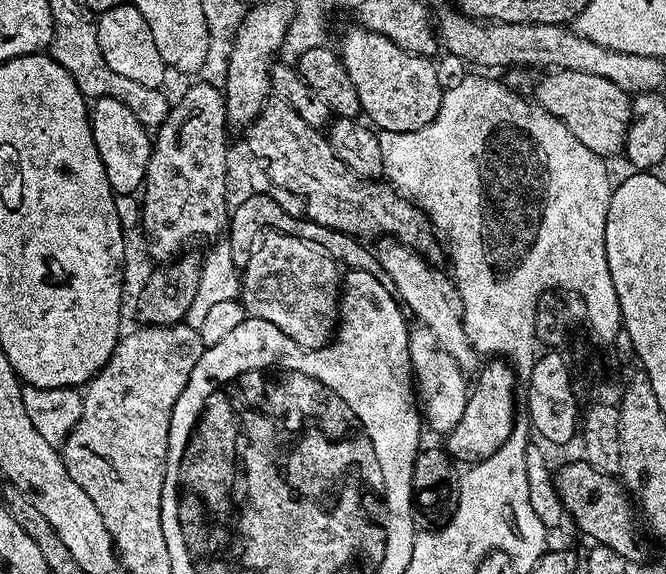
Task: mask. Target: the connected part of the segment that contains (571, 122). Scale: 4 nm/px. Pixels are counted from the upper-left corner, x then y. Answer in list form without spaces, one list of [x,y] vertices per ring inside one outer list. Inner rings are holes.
[[[552,70],[536,88],[535,103],[558,118],[594,154],[611,158],[625,151],[628,141],[628,127],[632,123],[632,100],[629,93],[614,86],[598,74],[586,74],[574,70]],[[549,75],[549,76],[548,76]]]

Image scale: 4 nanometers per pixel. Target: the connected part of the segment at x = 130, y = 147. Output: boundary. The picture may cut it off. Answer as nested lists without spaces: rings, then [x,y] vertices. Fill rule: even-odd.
[[[101,96],[91,105],[90,119],[94,146],[98,150],[98,158],[102,158],[102,166],[113,193],[121,197],[128,196],[131,192],[139,193],[148,174],[152,153],[153,137],[149,129],[138,122],[136,115],[121,100],[109,96]]]

